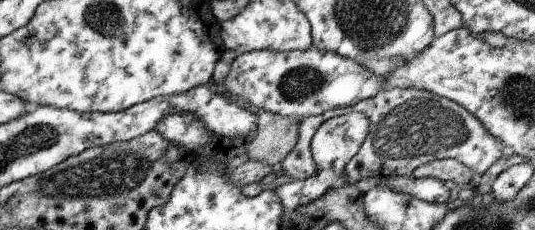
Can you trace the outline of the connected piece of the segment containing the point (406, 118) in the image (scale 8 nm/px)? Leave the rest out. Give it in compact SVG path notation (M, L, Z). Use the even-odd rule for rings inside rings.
M414 87L381 90L374 98L359 102L353 106L354 111L362 113L369 120L370 132L364 139L359 151L345 166L347 182L355 183L366 177L391 177L404 175L409 177L413 170L423 164L440 160L454 159L472 169L476 177L488 170L500 158L503 144L493 137L485 126L463 106L446 97L435 95L427 90L416 90Z

